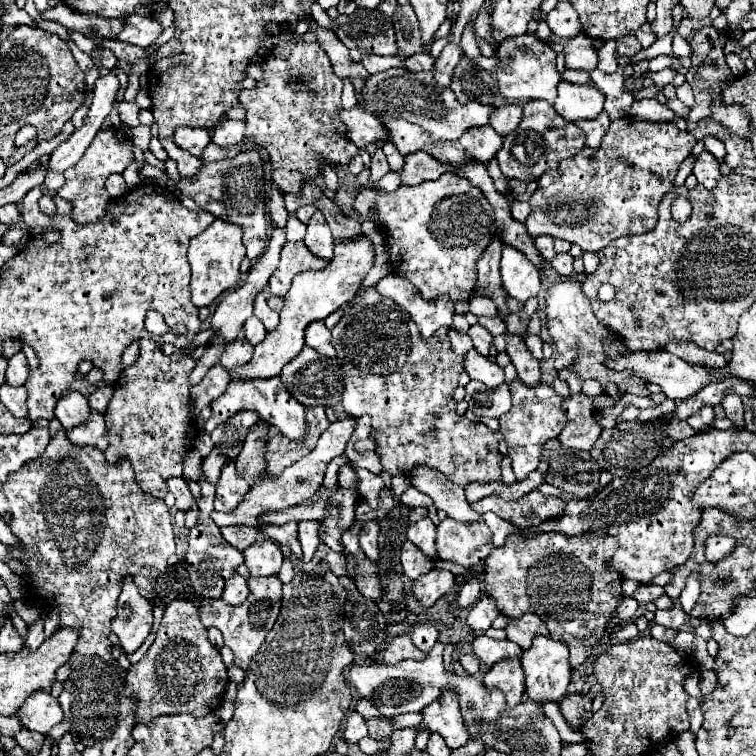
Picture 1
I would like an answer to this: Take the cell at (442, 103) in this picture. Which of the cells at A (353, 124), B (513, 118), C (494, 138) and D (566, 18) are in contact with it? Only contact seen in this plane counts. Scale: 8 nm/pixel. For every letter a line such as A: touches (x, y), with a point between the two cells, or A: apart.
A: touches (368, 112)
B: touches (489, 114)
C: touches (470, 127)
D: apart

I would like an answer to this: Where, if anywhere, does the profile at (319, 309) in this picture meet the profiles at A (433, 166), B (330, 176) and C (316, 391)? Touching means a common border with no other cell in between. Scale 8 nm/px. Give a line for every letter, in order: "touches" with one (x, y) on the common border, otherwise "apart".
A: apart
B: apart
C: touches (292, 359)

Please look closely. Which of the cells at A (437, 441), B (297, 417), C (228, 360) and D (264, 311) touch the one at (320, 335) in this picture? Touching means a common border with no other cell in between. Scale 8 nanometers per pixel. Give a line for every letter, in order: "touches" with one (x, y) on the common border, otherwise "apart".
A: touches (332, 343)
B: apart
C: apart
D: apart

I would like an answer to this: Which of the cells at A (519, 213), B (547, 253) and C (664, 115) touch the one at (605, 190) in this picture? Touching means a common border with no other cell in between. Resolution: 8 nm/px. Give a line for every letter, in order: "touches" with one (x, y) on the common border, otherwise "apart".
A: touches (529, 212)
B: touches (545, 234)
C: touches (650, 120)

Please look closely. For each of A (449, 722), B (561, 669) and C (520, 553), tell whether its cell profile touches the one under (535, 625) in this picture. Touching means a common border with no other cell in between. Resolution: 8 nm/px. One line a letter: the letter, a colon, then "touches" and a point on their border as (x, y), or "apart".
A: apart
B: touches (533, 638)
C: touches (535, 615)

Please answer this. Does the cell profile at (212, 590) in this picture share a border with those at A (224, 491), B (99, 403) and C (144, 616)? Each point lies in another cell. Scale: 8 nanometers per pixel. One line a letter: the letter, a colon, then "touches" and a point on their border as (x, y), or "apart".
A: touches (213, 498)
B: apart
C: apart

